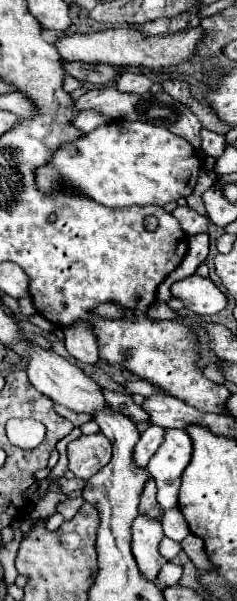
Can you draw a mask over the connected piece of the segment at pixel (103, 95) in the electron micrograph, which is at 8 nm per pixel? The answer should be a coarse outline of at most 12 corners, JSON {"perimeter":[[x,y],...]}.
{"perimeter":[[93,88],[75,112],[139,120],[201,146],[197,116],[169,94]]}

